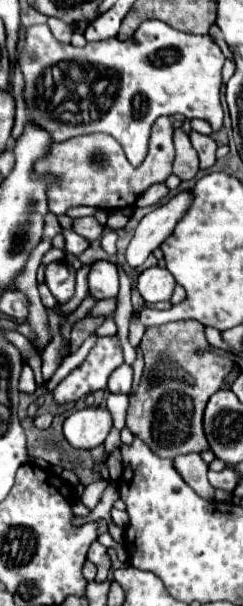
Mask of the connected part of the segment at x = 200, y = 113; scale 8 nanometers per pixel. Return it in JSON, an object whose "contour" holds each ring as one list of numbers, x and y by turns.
{"contour":[[143,21,141,23,141,27,135,31,135,35,133,37,129,37,127,41,119,41,117,37,111,37,111,39,105,39,105,41,97,41,97,43,87,43,85,47,73,47,73,45,65,45,65,43,59,43,53,35,51,35,51,31,49,31,49,27,47,25,33,25,33,27,29,27,27,31,25,31,25,45,23,45,23,51,21,51,21,55,19,55,19,65,21,65,21,71,23,71,23,79,25,79,25,87,23,87,23,99,25,99,25,105,27,105,27,119,29,121,35,121,37,125,43,125,43,129,47,129,47,133,51,133,51,139,53,139,53,143,59,143,59,141,67,141,67,139,71,139,71,137,77,137,77,135,87,135,87,133,109,133,109,135,113,135,119,143,121,143,121,147,123,147,123,151,125,151,125,155,127,155,127,159,129,159,129,163,135,167,135,165,141,165,143,163,143,159,145,159,145,155,147,155,147,145,149,145,149,135,151,135,151,125,155,123,155,119,157,117,161,117,161,115,177,115,177,113,181,113,183,117,187,117,187,119,203,119,203,121,207,121,209,125,211,125,211,129,213,131,219,131,221,127,223,127,223,107,221,107,221,69,223,69,223,63,225,63,225,57,223,57,223,53,221,53,221,49,219,49,219,45,211,39,211,35,189,35,189,33,181,33,181,31,175,31,173,27,167,27,163,21]]}

